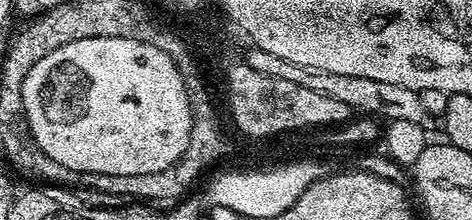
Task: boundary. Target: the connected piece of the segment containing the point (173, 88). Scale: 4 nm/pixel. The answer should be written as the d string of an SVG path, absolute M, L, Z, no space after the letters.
M92 37L78 41L72 40L57 48L54 53L46 54L46 58L34 65L30 74L26 74L26 78L22 82L22 106L26 110L26 122L30 126L30 134L34 138L34 142L38 142L41 150L50 154L50 158L54 158L54 162L58 162L62 166L70 166L70 170L79 172L110 174L111 176L154 174L158 170L166 170L171 164L176 163L188 148L191 138L192 106L174 59L170 58L165 50L160 50L147 42L134 41L133 38Z

